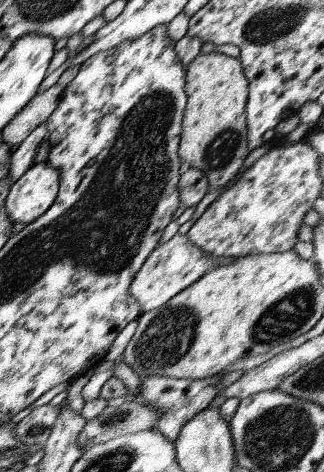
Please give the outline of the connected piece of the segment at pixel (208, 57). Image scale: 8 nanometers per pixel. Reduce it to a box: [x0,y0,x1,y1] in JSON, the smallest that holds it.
[178,50,249,187]

